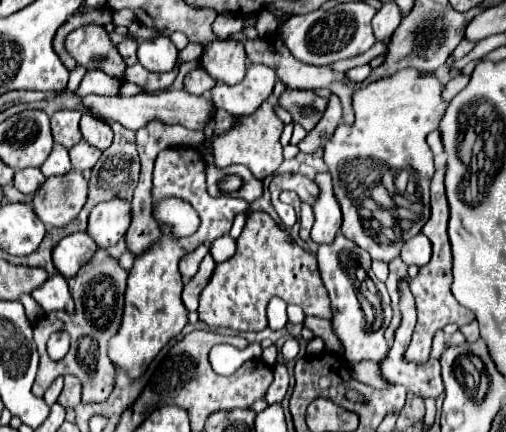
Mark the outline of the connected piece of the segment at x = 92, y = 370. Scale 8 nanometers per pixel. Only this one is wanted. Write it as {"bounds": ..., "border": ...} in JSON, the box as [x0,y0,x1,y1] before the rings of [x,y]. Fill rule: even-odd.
{"bounds":[33,250,127,404],"border":[[[97,250],[97,254],[93,256],[91,262],[87,262],[77,274],[75,278],[69,280],[69,288],[75,300],[75,312],[67,314],[67,312],[51,312],[45,314],[43,318],[33,322],[33,338],[35,344],[39,348],[39,372],[33,384],[33,394],[35,396],[43,396],[45,390],[51,386],[51,382],[59,376],[71,374],[77,376],[83,392],[81,392],[81,400],[85,404],[93,404],[93,402],[105,402],[107,396],[111,394],[113,386],[115,386],[115,364],[109,360],[107,356],[107,342],[111,340],[113,334],[117,334],[119,326],[121,326],[121,316],[123,316],[123,294],[125,294],[125,282],[127,282],[127,272],[119,266],[117,260],[113,260],[105,250]],[[57,330],[67,330],[71,336],[71,350],[63,360],[49,360],[45,344],[49,340],[49,336]]]}

